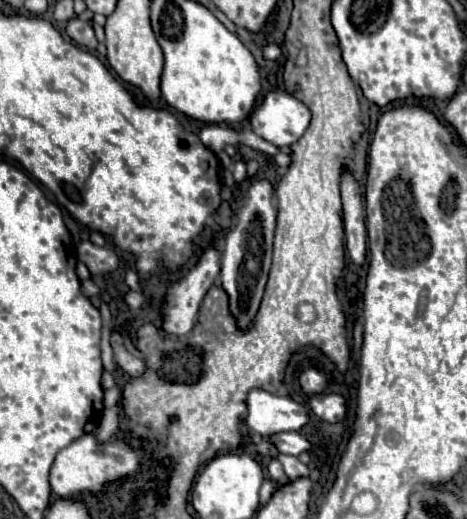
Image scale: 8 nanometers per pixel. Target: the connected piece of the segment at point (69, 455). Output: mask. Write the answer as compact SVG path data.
M83 434L83 438L77 438L55 456L49 474L49 484L51 490L61 498L81 492L99 492L103 490L105 484L111 484L121 476L137 476L139 462L141 462L141 452L133 450L127 442L115 440L99 444L93 434Z

